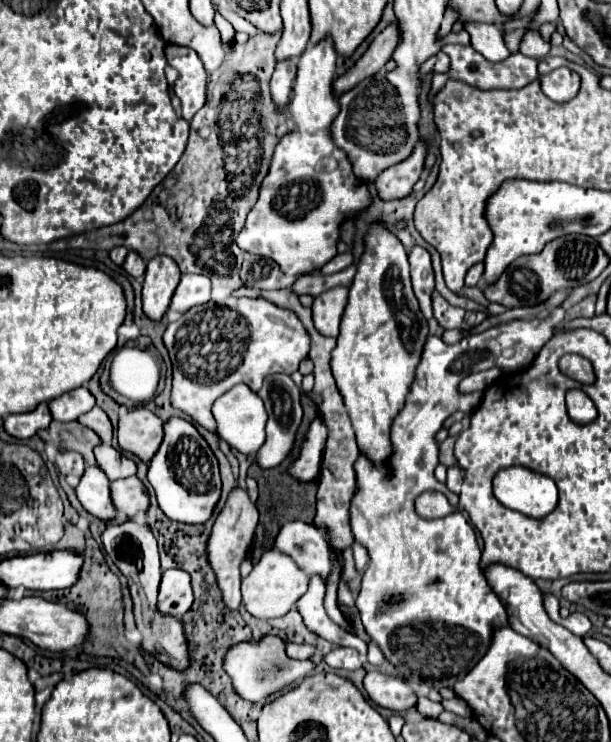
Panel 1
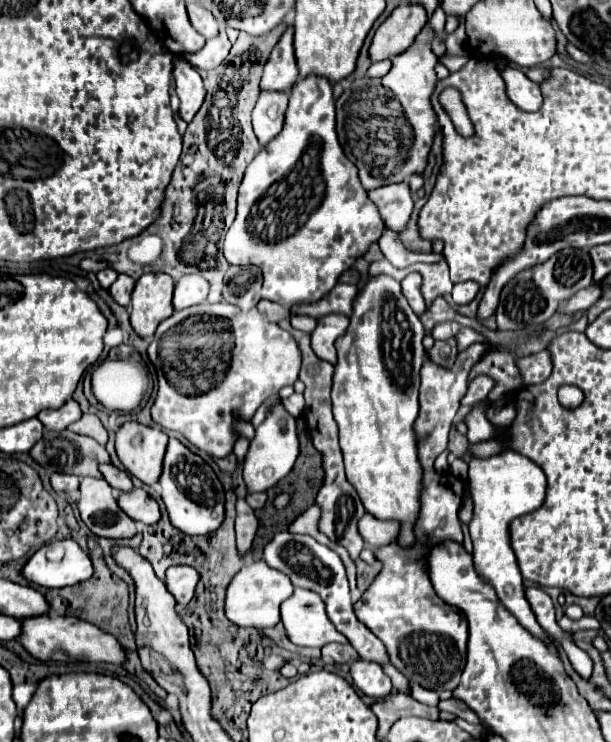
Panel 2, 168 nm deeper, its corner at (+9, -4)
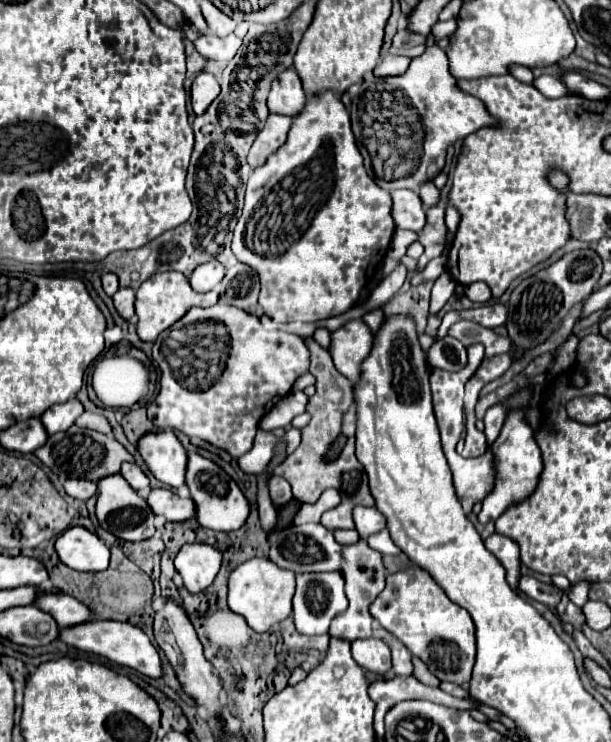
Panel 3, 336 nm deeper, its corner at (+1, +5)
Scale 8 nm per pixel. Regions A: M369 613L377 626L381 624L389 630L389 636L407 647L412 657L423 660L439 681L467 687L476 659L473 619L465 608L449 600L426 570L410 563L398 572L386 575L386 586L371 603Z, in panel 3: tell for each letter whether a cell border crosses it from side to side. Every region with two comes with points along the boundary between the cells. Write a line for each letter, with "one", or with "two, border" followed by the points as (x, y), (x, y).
A: one

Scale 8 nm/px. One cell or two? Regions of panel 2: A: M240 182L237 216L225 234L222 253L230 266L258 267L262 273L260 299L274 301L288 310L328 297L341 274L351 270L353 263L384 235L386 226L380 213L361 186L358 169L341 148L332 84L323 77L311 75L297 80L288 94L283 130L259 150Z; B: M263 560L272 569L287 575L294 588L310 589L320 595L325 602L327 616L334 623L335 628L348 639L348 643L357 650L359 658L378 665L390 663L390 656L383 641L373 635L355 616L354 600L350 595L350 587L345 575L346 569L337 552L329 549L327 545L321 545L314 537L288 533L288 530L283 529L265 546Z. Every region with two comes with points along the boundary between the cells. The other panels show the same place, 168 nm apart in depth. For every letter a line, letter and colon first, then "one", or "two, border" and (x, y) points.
A: one
B: one

